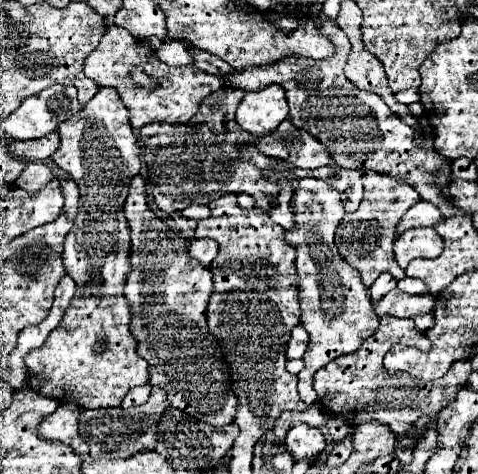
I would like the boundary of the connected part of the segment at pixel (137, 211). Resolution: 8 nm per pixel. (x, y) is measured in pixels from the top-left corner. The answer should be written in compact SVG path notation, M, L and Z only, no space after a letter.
M140 174L132 178L130 192L124 204L124 216L132 232L132 270L126 280L124 296L128 298L128 304L132 308L132 332L138 338L138 354L150 364L148 384L162 386L168 394L168 402L174 408L184 410L186 414L212 426L226 426L234 420L236 394L232 390L232 382L218 342L206 326L204 310L212 294L212 274L208 268L194 266L194 262L186 258L186 240L180 238L176 232L170 232L170 228L148 208L146 182Z

